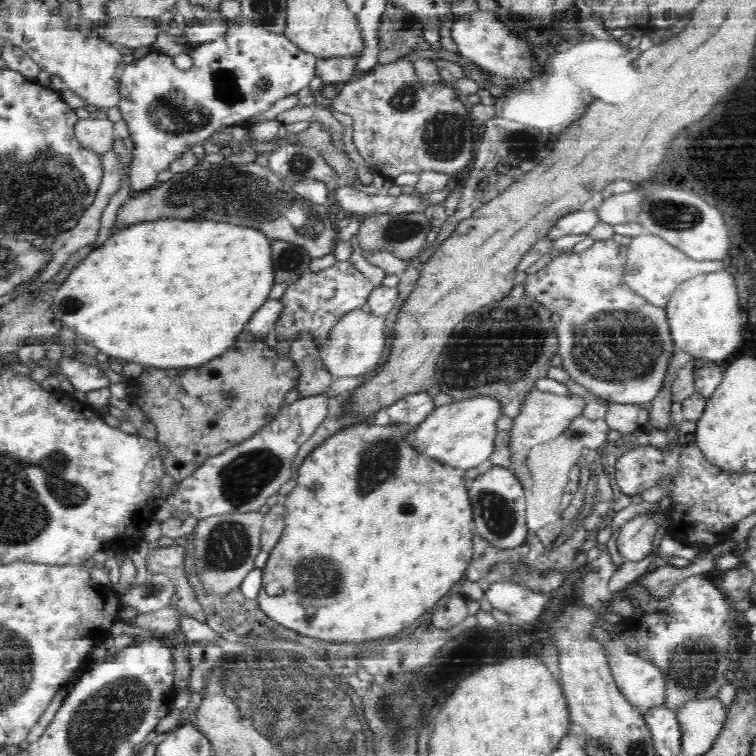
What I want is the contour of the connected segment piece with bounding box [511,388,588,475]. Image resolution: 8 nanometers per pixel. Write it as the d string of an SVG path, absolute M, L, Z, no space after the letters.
M538 388L532 390L523 412L514 419L511 429L513 462L521 468L523 475L528 474L525 465L528 450L539 443L546 443L549 439L556 439L561 433L564 433L575 418L584 414L587 403L587 400L577 396L565 397L552 392L544 392Z

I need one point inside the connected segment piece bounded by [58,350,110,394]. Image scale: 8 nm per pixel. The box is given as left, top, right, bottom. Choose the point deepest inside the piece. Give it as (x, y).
(84, 377)

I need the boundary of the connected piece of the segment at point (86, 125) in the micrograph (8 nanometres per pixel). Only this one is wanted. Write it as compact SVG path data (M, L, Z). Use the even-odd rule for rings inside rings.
M106 117L80 119L75 126L75 135L82 147L100 157L113 150L117 137L114 135L113 122Z

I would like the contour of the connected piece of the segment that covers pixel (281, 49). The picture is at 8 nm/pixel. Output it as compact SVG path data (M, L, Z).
M243 18L232 21L228 32L215 40L193 44L188 47L188 54L192 57L193 65L186 70L181 70L174 65L174 57L168 54L160 53L158 51L150 52L139 59L134 59L130 64L126 65L126 68L121 71L119 75L119 87L117 92L119 93L119 102L116 104L118 112L122 115L122 119L128 126L128 132L132 144L134 144L131 150L131 162L128 166L129 181L131 184L131 192L133 190L141 190L151 188L156 184L156 178L158 173L162 172L165 168L168 168L172 161L175 161L182 154L190 151L193 145L203 144L204 140L208 140L215 132L226 127L232 127L235 125L244 125L246 118L254 116L254 114L264 113L268 111L278 100L287 98L290 95L294 95L306 88L310 84L310 80L314 78L314 66L317 58L314 55L301 49L296 44L293 44L290 40L287 40L285 36L276 34L274 32L264 29L263 25L251 22Z

